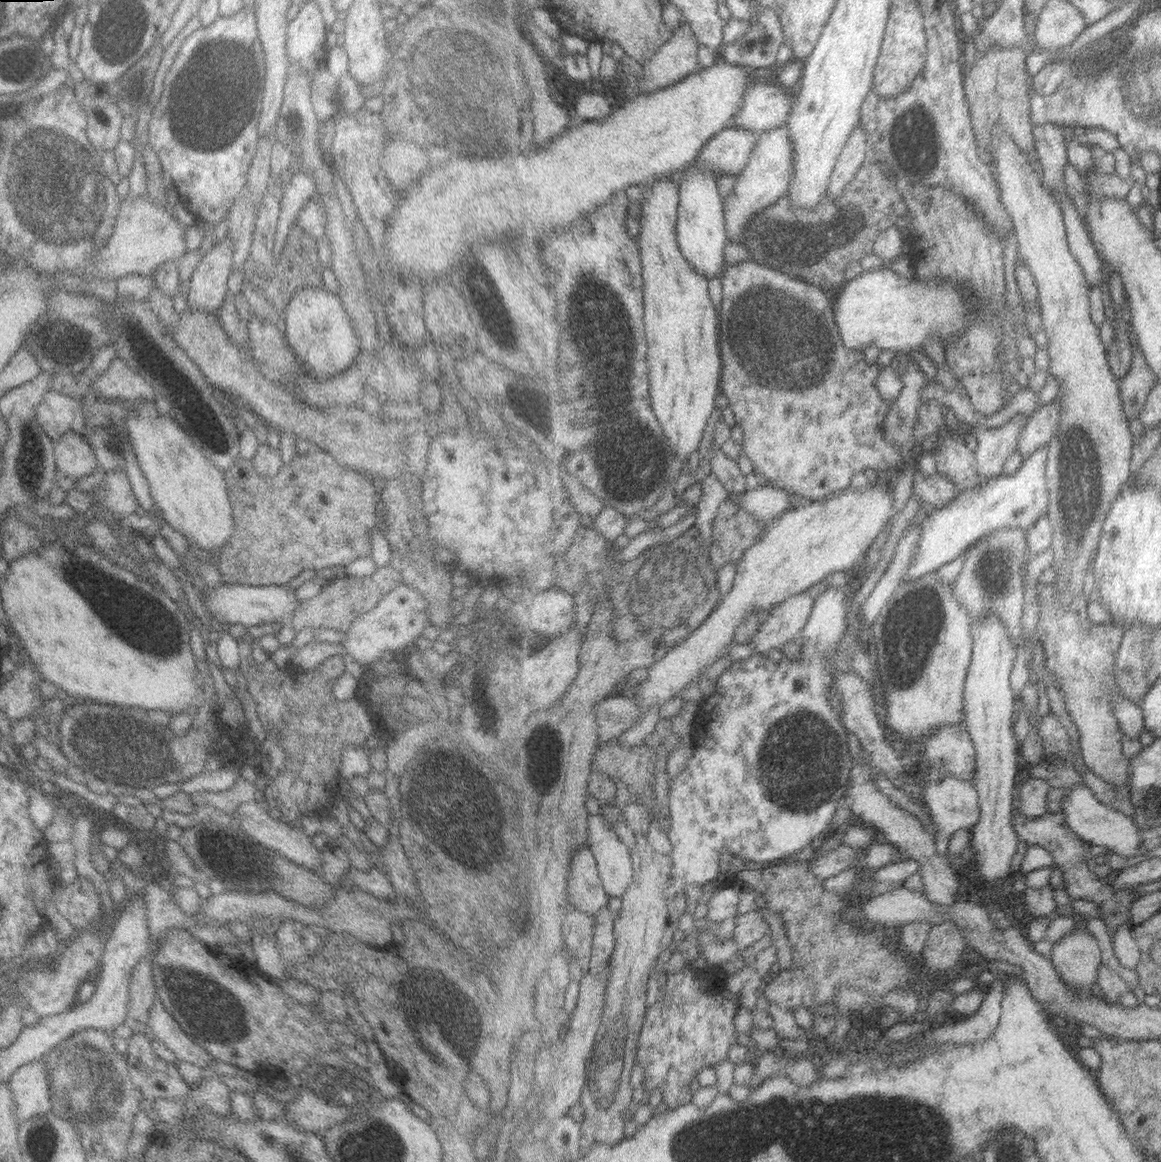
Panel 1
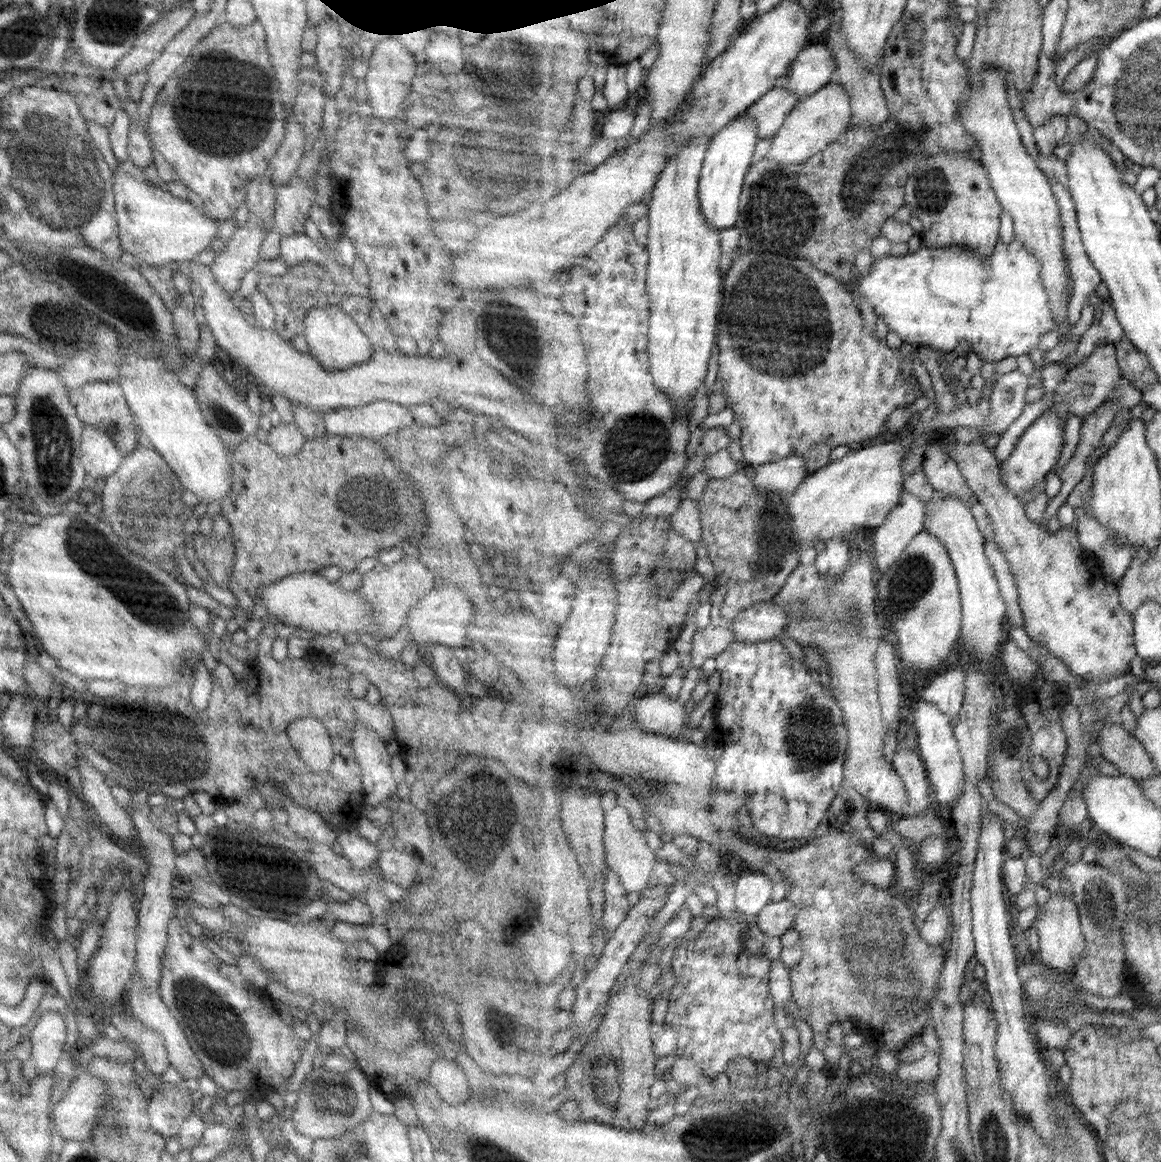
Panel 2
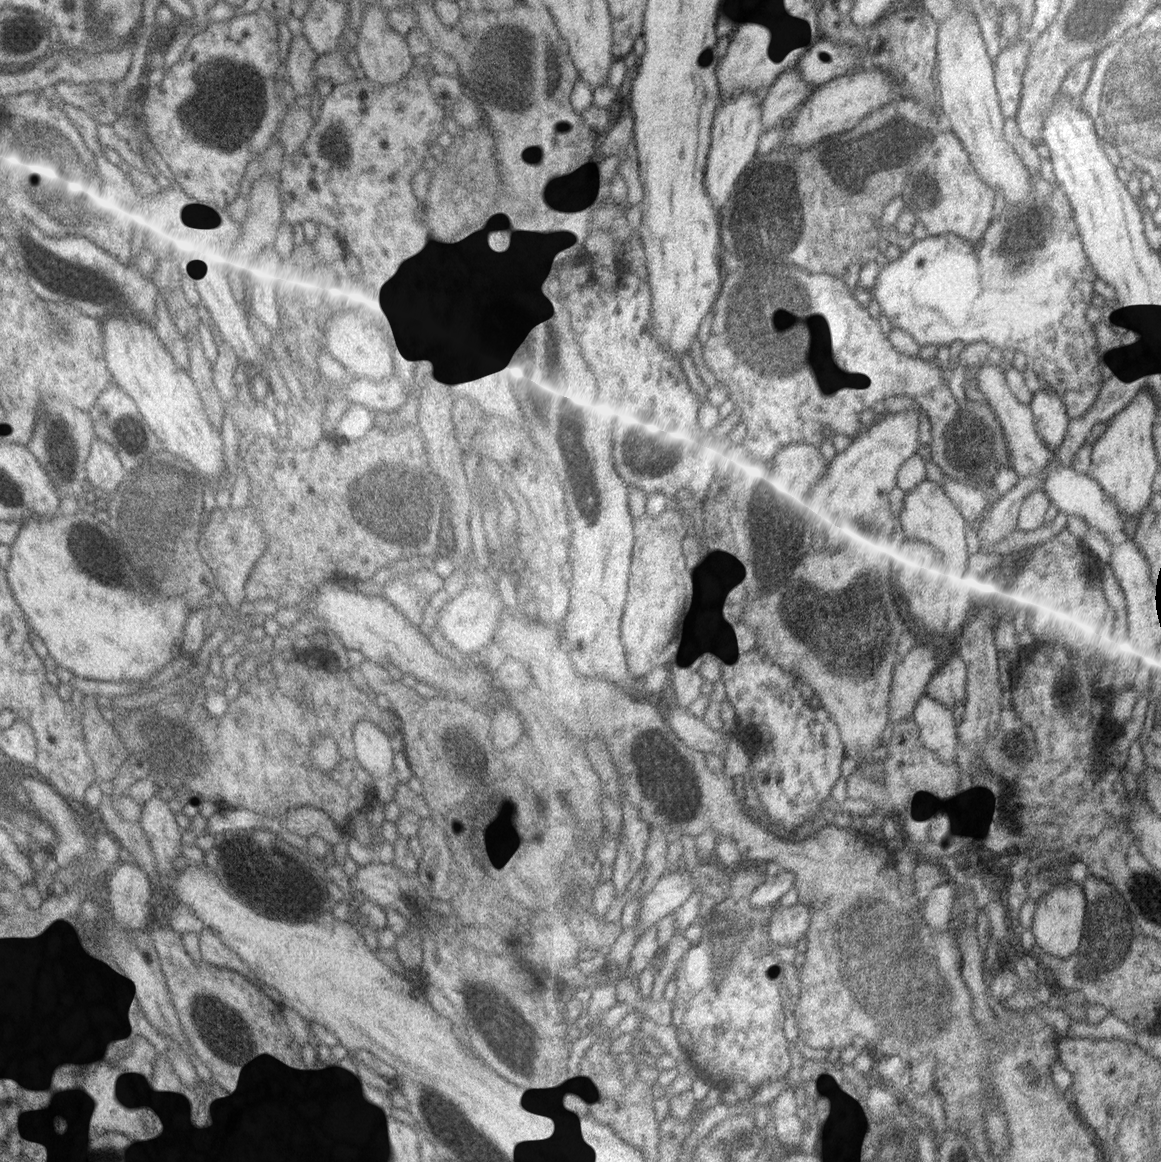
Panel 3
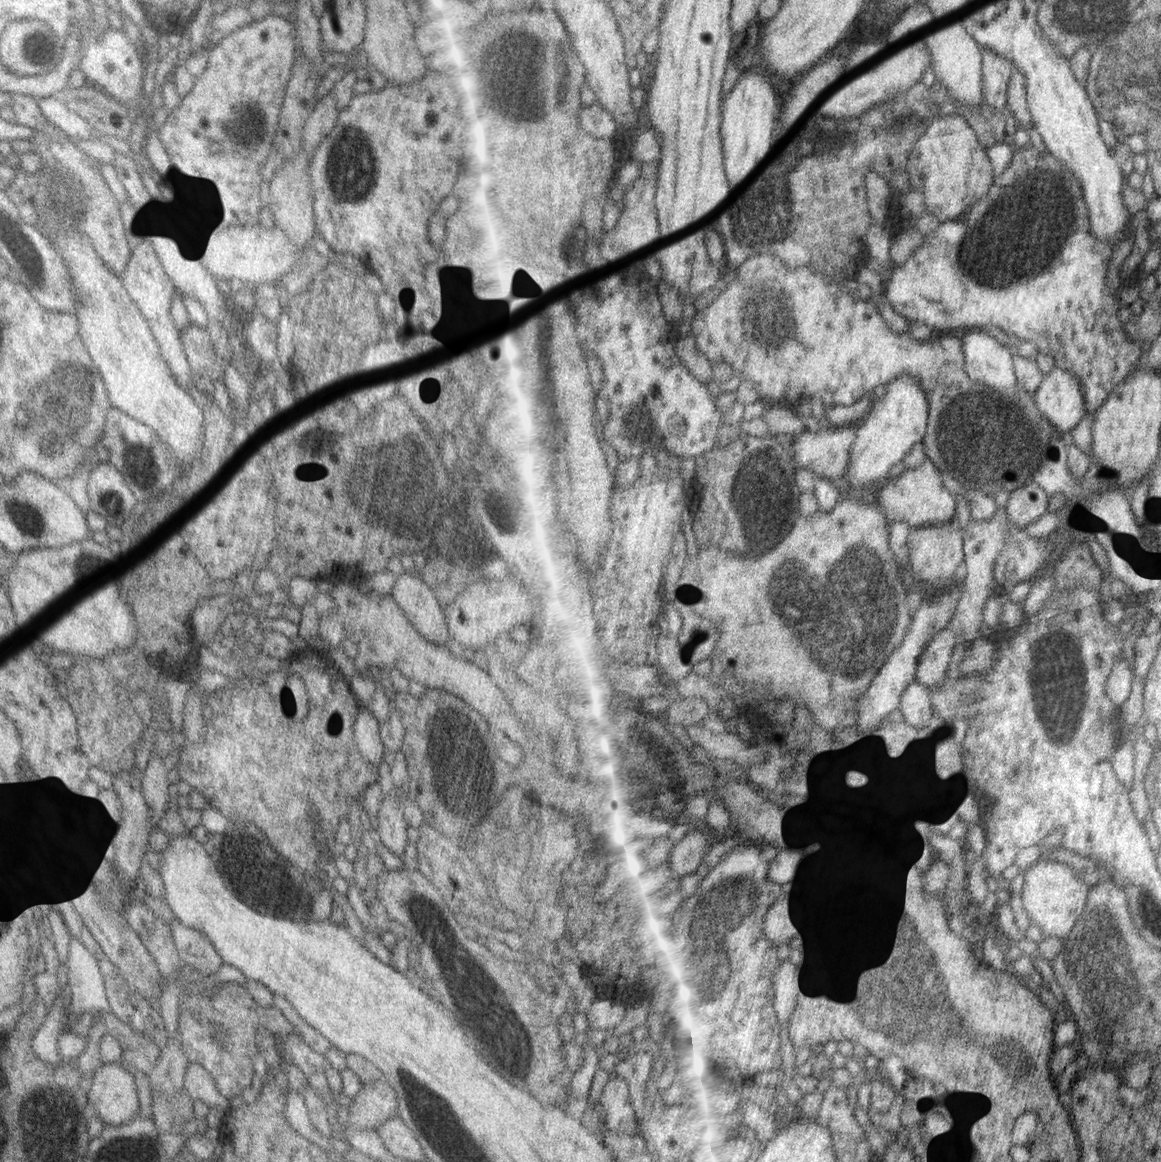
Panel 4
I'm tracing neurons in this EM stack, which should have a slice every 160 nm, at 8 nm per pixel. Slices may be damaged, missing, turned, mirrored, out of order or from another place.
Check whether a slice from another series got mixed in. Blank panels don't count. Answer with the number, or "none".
none

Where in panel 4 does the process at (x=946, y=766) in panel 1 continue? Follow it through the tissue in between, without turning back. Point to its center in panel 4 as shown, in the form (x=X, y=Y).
(x=942, y=650)

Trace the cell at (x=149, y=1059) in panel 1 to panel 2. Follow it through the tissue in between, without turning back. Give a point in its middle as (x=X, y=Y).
(x=169, y=1104)

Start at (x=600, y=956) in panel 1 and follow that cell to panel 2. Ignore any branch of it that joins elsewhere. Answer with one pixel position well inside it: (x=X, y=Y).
(x=617, y=908)

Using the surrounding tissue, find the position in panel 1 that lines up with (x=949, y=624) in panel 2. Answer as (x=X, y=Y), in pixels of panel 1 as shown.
(x=953, y=665)

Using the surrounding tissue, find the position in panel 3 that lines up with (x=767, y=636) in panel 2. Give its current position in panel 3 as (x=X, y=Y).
(x=773, y=639)

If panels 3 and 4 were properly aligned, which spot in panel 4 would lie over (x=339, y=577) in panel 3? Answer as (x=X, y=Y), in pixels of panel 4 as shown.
(x=326, y=566)

